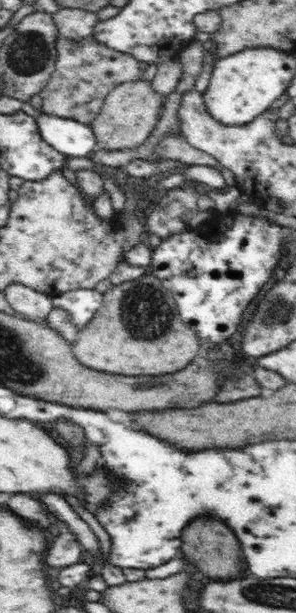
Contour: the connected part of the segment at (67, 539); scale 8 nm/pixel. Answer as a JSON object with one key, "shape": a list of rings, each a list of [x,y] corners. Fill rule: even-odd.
{"shape":[[[58,522],[60,536],[54,539],[54,544],[48,549],[48,564],[52,568],[64,568],[72,562],[80,563],[83,547],[66,523]]]}

